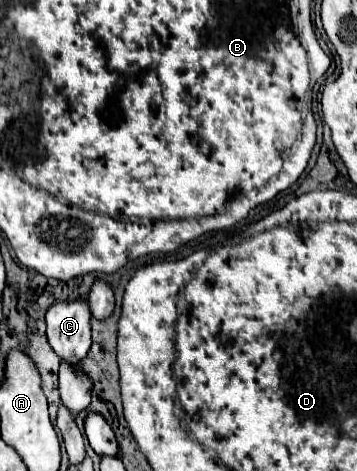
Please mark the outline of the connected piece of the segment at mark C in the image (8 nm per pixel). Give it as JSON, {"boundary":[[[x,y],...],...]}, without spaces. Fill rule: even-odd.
{"boundary":[[[78,297],[66,303],[54,303],[46,311],[48,343],[58,357],[78,365],[90,349],[90,319],[88,301]]]}

